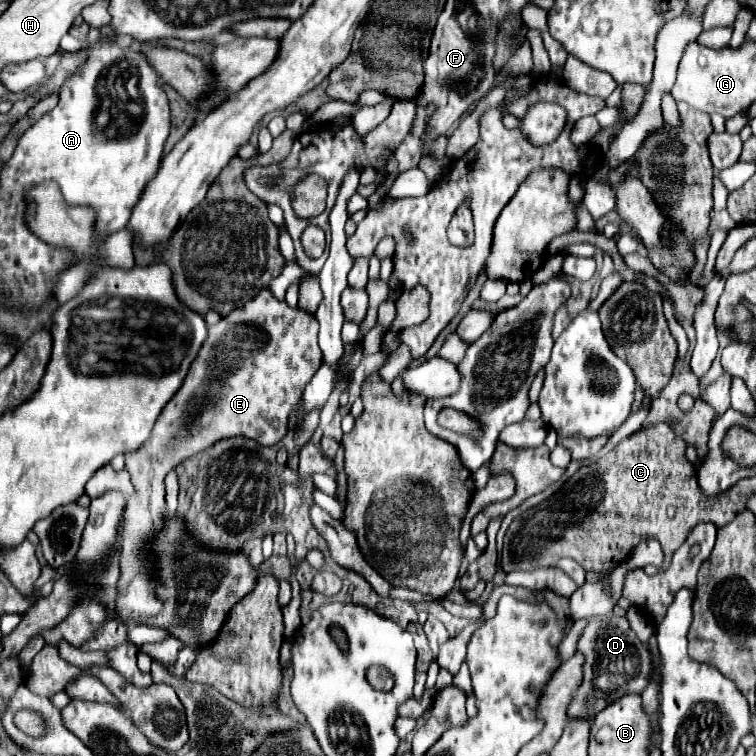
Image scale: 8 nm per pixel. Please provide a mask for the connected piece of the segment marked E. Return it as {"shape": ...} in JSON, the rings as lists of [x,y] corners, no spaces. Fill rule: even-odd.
{"shape":[[[261,289],[261,293],[247,301],[245,305],[233,309],[227,317],[223,317],[213,329],[209,329],[209,337],[205,339],[197,359],[191,363],[191,369],[175,393],[175,397],[163,407],[151,437],[139,451],[133,451],[125,459],[125,469],[131,475],[131,483],[137,489],[137,495],[127,499],[125,507],[125,527],[123,527],[123,551],[121,551],[121,579],[119,579],[119,609],[121,617],[137,621],[157,615],[163,609],[163,603],[155,597],[155,589],[159,583],[149,577],[151,557],[145,551],[145,541],[151,539],[153,531],[157,531],[163,523],[165,511],[165,475],[175,469],[185,459],[195,453],[211,447],[213,443],[229,437],[247,437],[257,441],[263,447],[273,447],[287,433],[287,417],[301,399],[301,393],[315,375],[321,365],[321,349],[317,345],[319,323],[315,317],[301,309],[291,309],[285,301],[277,301],[269,289]]]}

